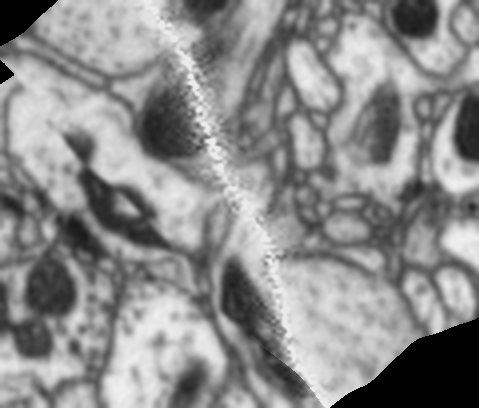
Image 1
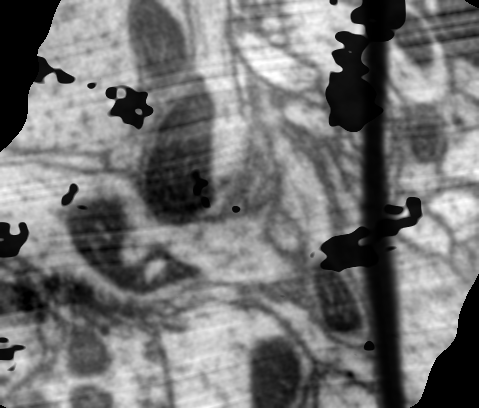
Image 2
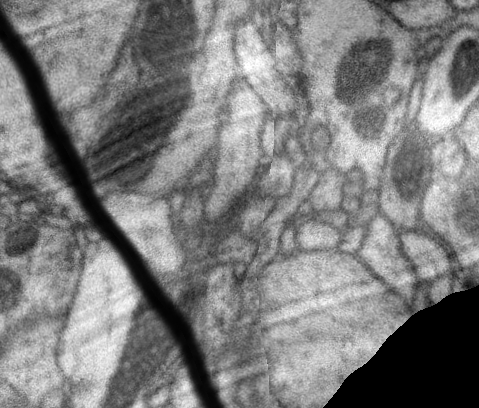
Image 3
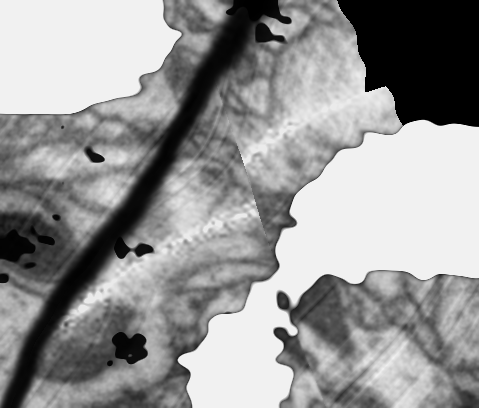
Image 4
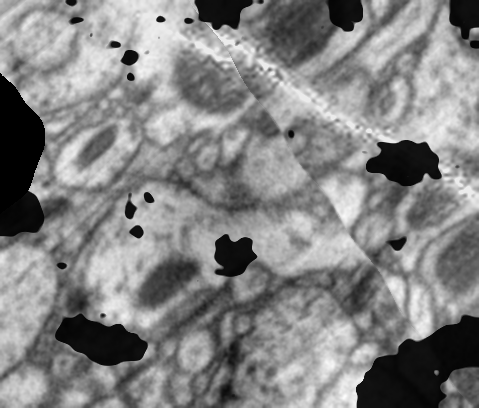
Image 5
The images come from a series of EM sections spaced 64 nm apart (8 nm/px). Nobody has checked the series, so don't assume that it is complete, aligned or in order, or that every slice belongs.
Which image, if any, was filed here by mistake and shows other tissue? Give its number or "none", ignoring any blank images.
none

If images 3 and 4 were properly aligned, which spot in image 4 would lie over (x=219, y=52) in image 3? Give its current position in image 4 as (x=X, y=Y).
(x=60, y=200)

